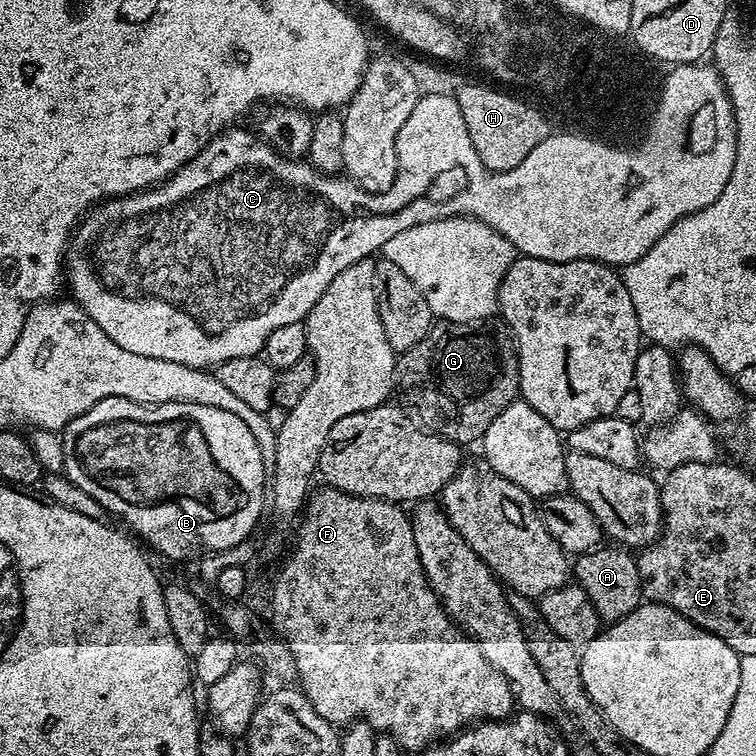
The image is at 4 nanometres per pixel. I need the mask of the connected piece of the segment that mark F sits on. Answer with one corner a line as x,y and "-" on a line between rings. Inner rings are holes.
327,486
321,489
321,492
313,491
308,496
302,519
295,529
296,545
292,548
292,557
281,566
280,573
272,584
272,624
276,627
273,629
294,658
298,687
310,702
310,706
314,706
314,710
334,726
347,726
356,721
364,721
375,733
392,736
404,750
427,748
485,720
509,719
514,712
514,701
508,680
483,657
483,652
476,641
461,631
444,611
436,592
428,584
428,578
419,560
409,513
407,511
404,513
400,509
403,507
390,500
352,496
348,492

